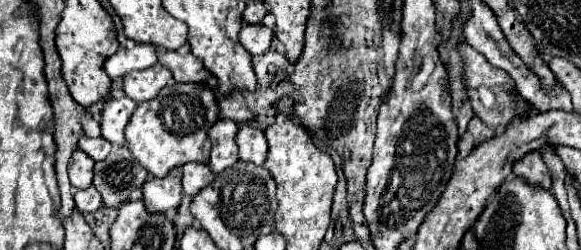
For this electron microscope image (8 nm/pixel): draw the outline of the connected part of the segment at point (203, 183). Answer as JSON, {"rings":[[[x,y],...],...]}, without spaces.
{"rings":[[[185,163],[181,171],[183,171],[183,191],[191,197],[197,195],[203,187],[207,187],[215,179],[207,163]]]}

